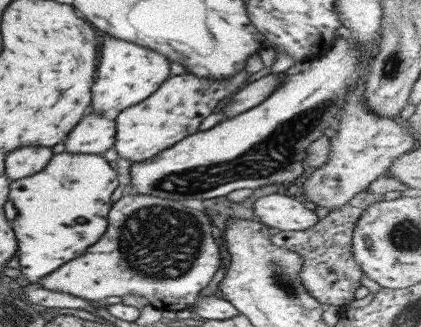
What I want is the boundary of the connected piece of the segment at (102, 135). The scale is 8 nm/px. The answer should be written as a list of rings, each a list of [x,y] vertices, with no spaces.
[[[86,112],[85,117],[67,133],[64,151],[67,153],[95,153],[103,155],[111,149],[115,137],[115,123],[103,115]]]

